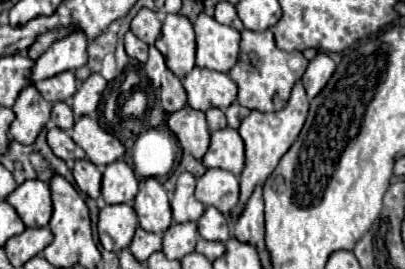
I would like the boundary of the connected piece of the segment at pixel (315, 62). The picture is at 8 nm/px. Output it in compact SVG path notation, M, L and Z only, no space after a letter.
M319 52L309 62L307 72L303 74L303 84L305 84L309 100L313 100L327 86L329 78L333 76L333 72L335 72L335 62L325 52Z

